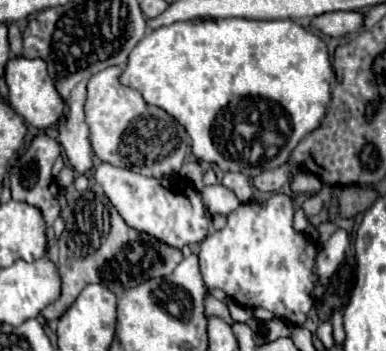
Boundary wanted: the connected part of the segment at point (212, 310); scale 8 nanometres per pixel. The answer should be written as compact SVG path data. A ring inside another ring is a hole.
M210 296L210 298L206 300L206 314L208 314L208 316L218 316L218 318L230 322L230 312L228 312L226 304L220 304L214 296Z

